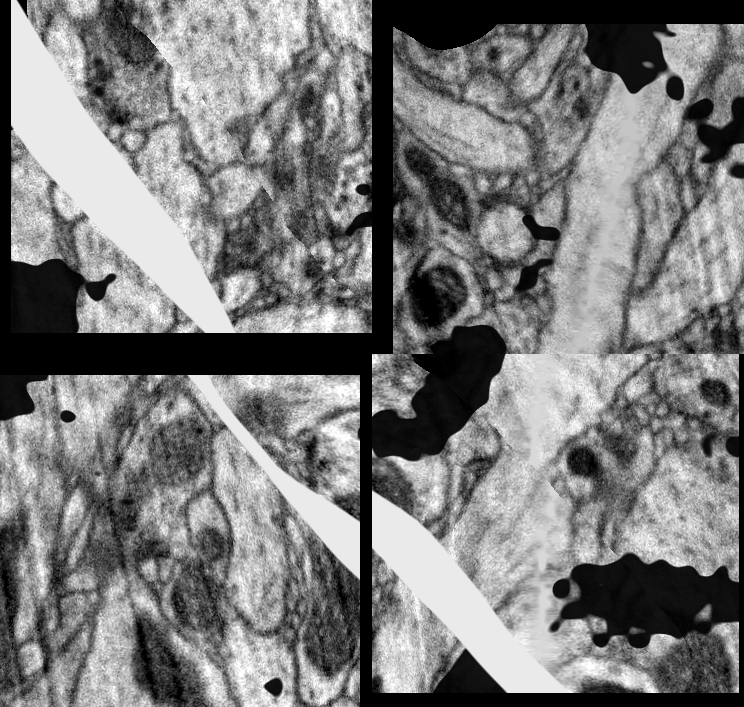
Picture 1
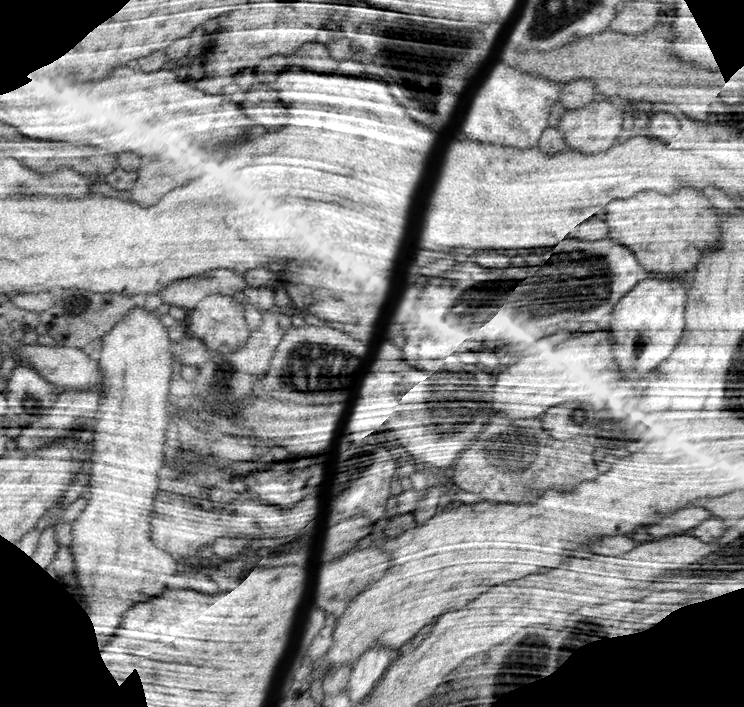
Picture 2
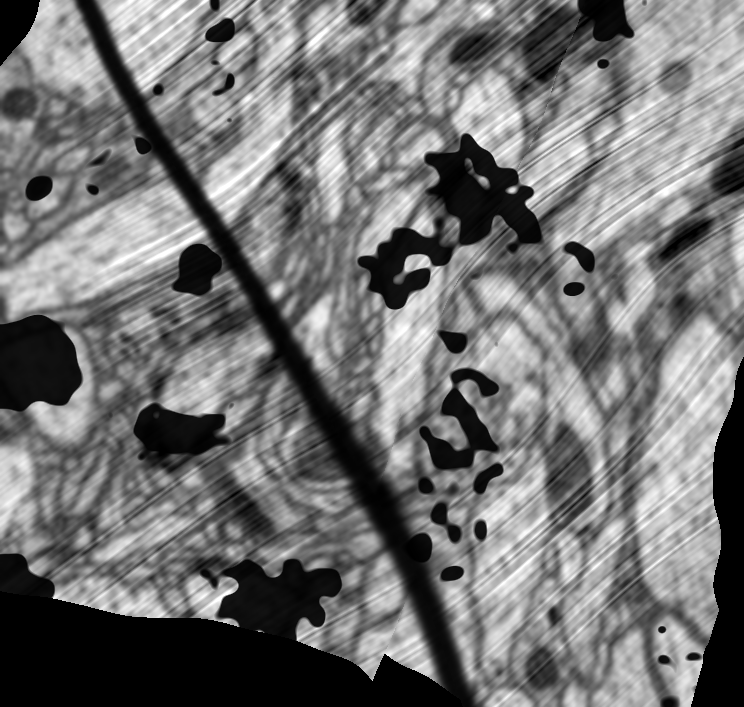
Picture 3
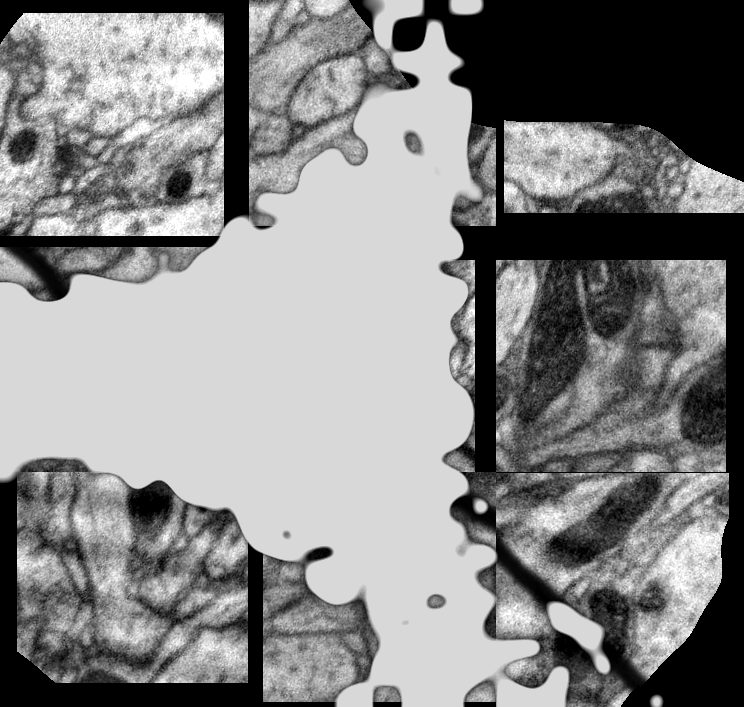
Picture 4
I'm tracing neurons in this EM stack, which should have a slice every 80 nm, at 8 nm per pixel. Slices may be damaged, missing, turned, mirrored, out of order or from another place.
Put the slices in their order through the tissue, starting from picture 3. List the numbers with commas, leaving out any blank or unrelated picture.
3, 4, 1, 2

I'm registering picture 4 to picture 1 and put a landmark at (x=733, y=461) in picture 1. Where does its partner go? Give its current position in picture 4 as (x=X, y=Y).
(x=70, y=86)

